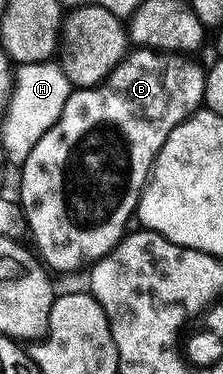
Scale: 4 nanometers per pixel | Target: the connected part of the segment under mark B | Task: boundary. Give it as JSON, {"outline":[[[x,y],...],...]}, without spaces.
{"outline":[[[132,50],[102,85],[72,90],[61,117],[33,145],[33,153],[21,165],[23,176],[19,179],[17,199],[25,227],[31,230],[34,250],[52,272],[75,271],[82,263],[94,264],[123,238],[125,221],[136,214],[147,176],[169,133],[200,110],[203,103],[207,77],[204,68],[191,61],[178,53]]]}

